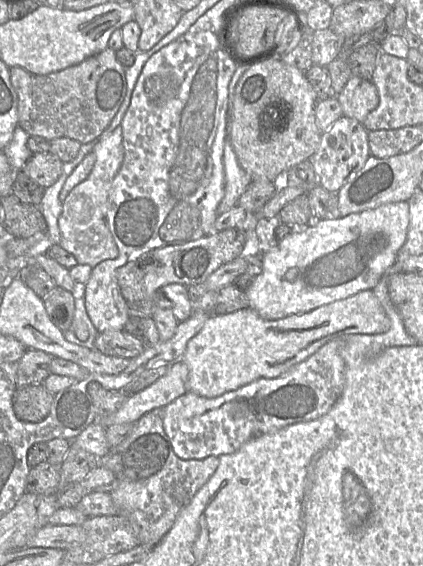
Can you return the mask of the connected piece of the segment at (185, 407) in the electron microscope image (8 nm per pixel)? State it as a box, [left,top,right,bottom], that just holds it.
[163,339,345,460]

